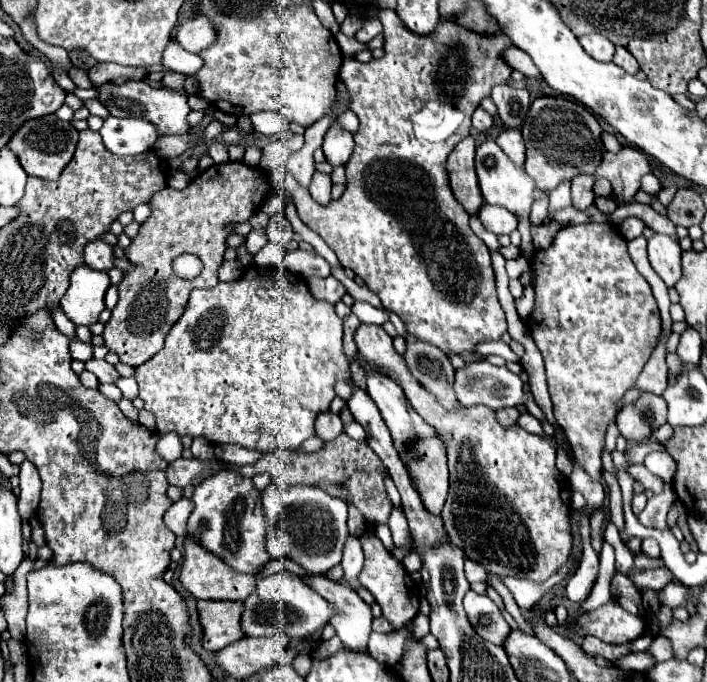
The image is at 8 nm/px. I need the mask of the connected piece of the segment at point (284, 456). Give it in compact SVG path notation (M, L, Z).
M339 435L335 441L327 441L325 447L319 449L317 453L303 453L301 449L297 449L297 451L281 449L281 451L267 453L255 465L245 465L245 467L233 465L231 471L237 471L237 473L241 471L241 475L247 475L247 477L253 477L257 473L269 473L275 483L321 487L329 495L339 497L345 503L353 503L361 511L363 519L371 525L373 525L373 521L387 523L389 513L393 509L391 499L383 485L385 467L381 463L381 459L371 451L369 445L353 441L347 435Z

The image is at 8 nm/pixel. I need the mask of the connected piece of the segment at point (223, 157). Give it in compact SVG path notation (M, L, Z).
M211 143L209 147L209 157L215 161L215 163L227 163L229 157L227 157L227 145L225 143Z

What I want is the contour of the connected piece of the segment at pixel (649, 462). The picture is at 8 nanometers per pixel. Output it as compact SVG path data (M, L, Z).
M653 451L653 453L649 453L649 455L645 457L645 467L647 467L653 475L661 477L665 483L671 483L671 481L673 481L673 475L675 475L675 471L677 471L673 457L671 457L669 453L665 453L665 451Z

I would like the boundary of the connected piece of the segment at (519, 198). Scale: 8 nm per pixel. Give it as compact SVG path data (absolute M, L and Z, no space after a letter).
M489 139L483 141L475 151L475 171L477 171L477 181L479 181L483 201L489 205L501 205L511 213L519 215L519 231L523 235L521 251L531 251L527 249L527 245L529 245L529 211L533 205L533 189L535 189L533 179L523 169L515 167L513 161L499 149L499 145Z

